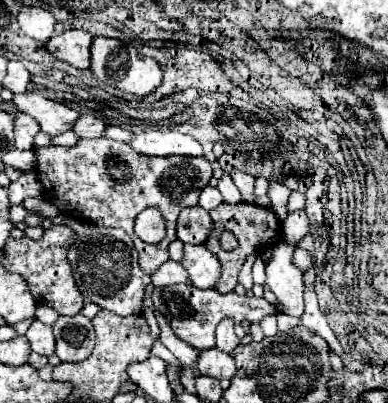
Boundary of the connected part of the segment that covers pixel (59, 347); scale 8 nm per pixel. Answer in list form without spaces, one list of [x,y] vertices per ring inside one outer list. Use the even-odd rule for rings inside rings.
[[[62,316],[52,330],[56,336],[56,354],[62,362],[82,362],[92,354],[96,334],[86,316]]]

